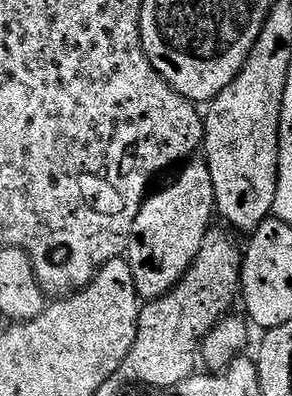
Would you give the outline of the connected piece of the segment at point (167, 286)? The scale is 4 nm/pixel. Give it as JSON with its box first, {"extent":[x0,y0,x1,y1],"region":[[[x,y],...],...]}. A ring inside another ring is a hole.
{"extent":[125,155,217,303],"region":[[[199,155],[187,161],[182,171],[183,173],[171,186],[146,198],[140,207],[139,215],[134,220],[133,235],[136,241],[131,242],[125,257],[132,269],[137,296],[147,303],[165,297],[185,277],[199,251],[202,250],[203,240],[212,228],[211,221],[217,213],[215,187],[206,156]]]}

